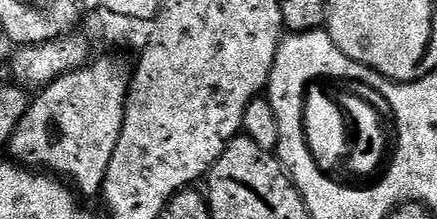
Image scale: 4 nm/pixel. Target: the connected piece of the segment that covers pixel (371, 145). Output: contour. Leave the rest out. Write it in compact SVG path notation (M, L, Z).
M341 78L343 83L343 99L341 99L341 127L343 127L343 155L335 161L333 167L326 167L322 172L323 178L328 178L333 185L340 189L347 189L345 185L338 185L341 177L351 163L355 171L361 173L374 173L375 171L387 172L397 158L397 149L403 143L402 128L397 117L383 117L379 119L371 113L371 99L384 95L382 88L376 84L366 84L365 81Z

